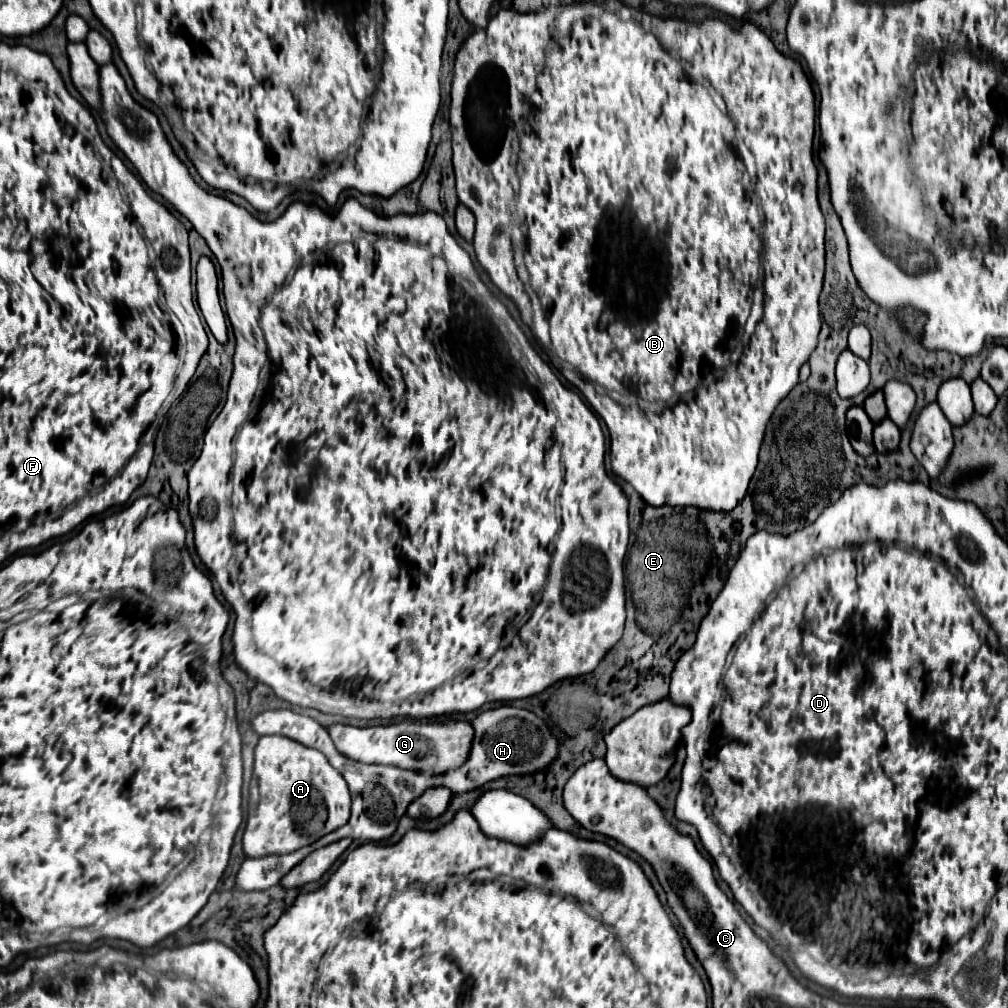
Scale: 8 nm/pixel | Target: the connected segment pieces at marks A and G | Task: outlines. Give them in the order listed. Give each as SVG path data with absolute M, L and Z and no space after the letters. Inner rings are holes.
M260 736L254 748L252 782L254 782L252 788L256 788L260 796L248 814L246 828L242 834L242 848L244 854L250 858L262 858L270 854L282 856L286 852L294 852L298 848L310 846L318 838L344 826L350 818L350 792L346 780L328 764L322 752L308 748L296 740L284 736Z
M400 722L400 724L390 724L390 726L372 726L372 728L354 728L354 726L344 726L344 724L334 724L332 730L332 740L334 746L338 748L338 752L342 752L344 756L350 756L352 760L360 760L364 764L384 764L384 766L398 766L398 768L406 768L406 770L414 770L414 772L430 772L430 774L446 774L454 768L460 768L466 762L466 756L470 756L470 744L474 740L474 728L470 722L442 722L442 724L418 724L418 722Z

